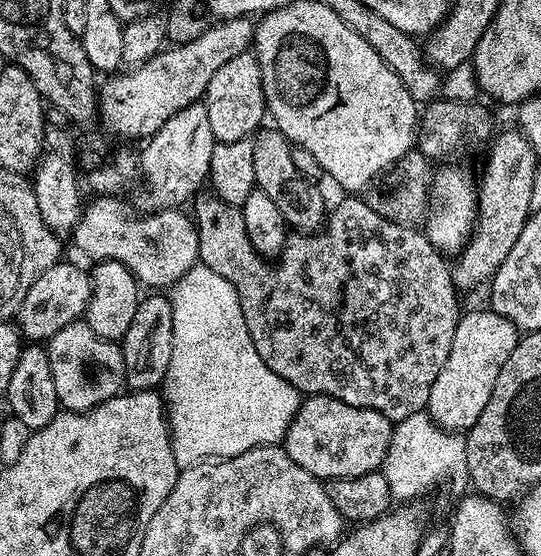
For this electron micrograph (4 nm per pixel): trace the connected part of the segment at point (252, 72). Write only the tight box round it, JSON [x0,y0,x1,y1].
[203,51,266,143]

